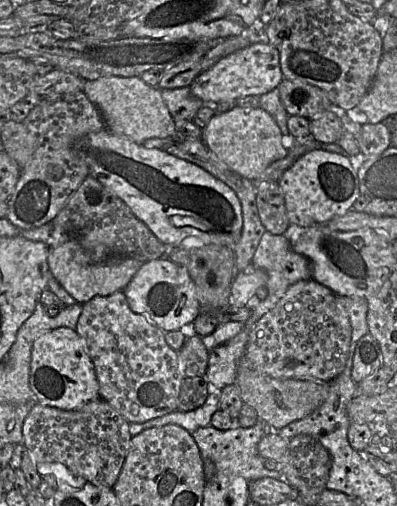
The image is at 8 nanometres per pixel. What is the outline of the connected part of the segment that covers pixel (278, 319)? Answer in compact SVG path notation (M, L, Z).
M313 279L292 284L279 302L266 312L249 333L244 356L256 371L275 379L301 379L330 382L346 366L352 327L340 296Z

